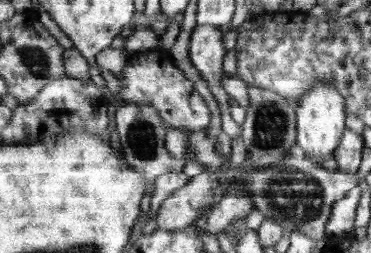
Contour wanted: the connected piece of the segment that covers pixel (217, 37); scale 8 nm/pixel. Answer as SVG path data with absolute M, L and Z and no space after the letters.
M197 24L189 44L189 60L195 66L195 70L201 74L201 78L209 84L209 90L217 96L219 106L229 108L231 96L223 88L225 58L227 58L223 46L223 34L225 34L223 28Z

